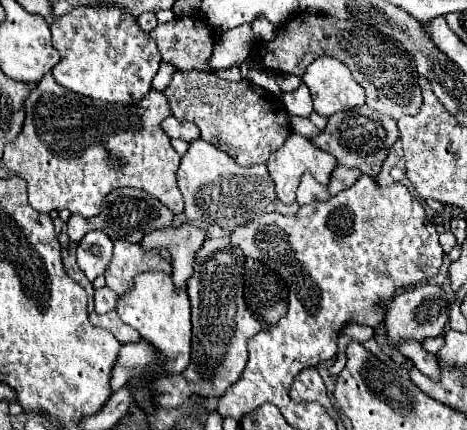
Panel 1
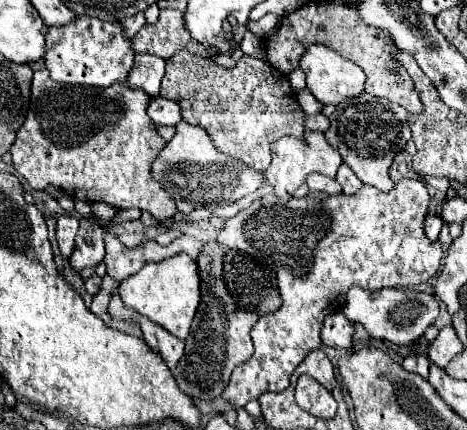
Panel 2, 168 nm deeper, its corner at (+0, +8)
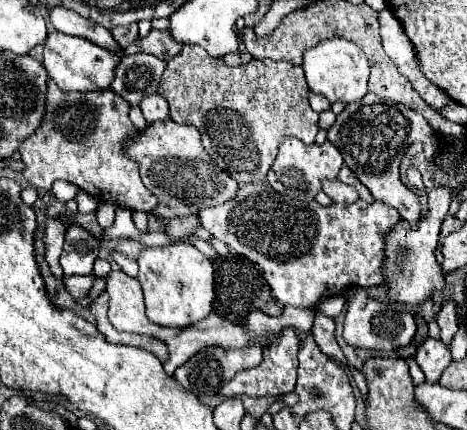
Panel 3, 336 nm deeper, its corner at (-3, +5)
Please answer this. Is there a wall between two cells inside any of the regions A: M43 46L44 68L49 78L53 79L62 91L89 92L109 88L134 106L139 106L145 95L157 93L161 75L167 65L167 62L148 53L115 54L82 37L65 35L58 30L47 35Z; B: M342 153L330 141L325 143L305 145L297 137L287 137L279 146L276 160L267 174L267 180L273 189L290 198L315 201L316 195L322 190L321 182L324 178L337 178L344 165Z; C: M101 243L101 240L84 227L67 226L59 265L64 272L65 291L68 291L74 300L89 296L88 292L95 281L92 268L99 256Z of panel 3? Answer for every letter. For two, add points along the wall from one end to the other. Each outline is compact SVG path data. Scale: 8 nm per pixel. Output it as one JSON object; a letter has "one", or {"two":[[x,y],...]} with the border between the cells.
{"A":{"two":[[120,55],[117,64],[113,68],[113,79],[109,88]]},"B":"one","C":{"two":[[92,274],[66,274],[64,276]]}}

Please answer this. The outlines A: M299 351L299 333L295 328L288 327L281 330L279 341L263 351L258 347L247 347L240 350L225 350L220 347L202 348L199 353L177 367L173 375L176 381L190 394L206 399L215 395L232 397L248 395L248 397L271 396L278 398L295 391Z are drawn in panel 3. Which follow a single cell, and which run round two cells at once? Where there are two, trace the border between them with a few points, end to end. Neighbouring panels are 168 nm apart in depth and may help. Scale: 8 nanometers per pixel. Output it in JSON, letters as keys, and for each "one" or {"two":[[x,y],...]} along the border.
{"A":{"two":[[262,358],[256,365],[240,370],[217,392],[218,394]]}}

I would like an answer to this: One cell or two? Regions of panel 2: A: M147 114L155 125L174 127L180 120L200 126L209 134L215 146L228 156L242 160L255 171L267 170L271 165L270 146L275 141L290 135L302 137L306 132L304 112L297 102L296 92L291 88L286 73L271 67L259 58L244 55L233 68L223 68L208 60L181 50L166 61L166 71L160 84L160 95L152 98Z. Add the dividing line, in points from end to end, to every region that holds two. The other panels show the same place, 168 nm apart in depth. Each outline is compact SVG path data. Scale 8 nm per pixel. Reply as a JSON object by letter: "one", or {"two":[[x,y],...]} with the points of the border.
{"A":{"two":[[160,94],[162,97],[173,99],[178,104],[180,116],[183,119]]}}

